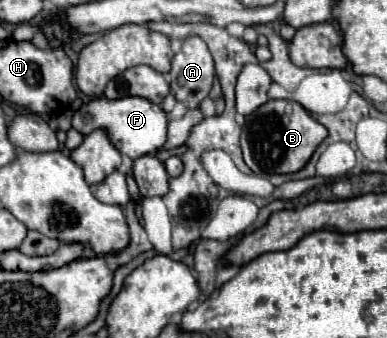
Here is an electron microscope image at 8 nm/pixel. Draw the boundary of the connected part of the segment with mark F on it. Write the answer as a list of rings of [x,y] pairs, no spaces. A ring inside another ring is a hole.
[[[96,97],[90,99],[88,103],[82,103],[72,115],[72,127],[78,129],[82,135],[88,135],[98,127],[106,127],[106,131],[110,131],[110,141],[114,143],[114,147],[118,147],[122,155],[128,155],[132,159],[158,151],[166,143],[166,125],[168,117],[162,111],[162,107],[142,97],[122,97],[122,99]]]

